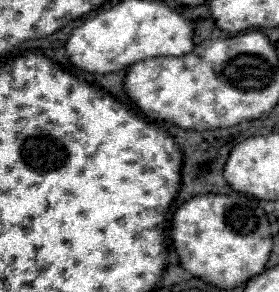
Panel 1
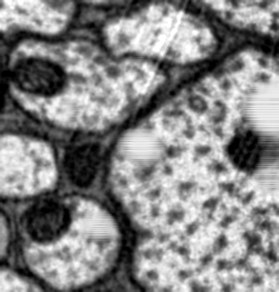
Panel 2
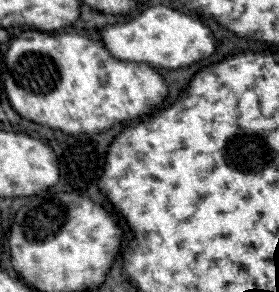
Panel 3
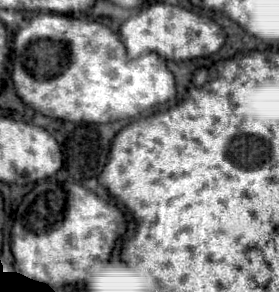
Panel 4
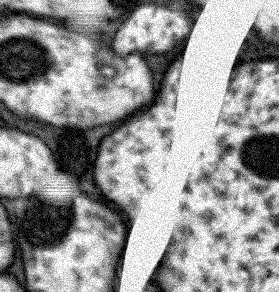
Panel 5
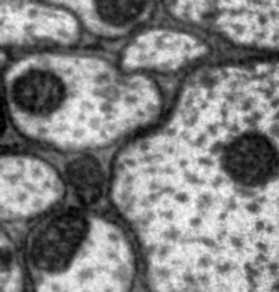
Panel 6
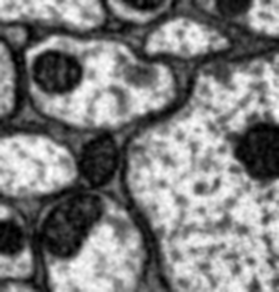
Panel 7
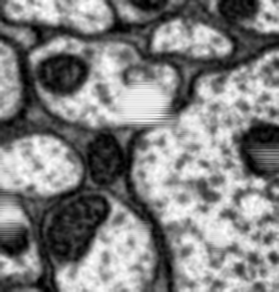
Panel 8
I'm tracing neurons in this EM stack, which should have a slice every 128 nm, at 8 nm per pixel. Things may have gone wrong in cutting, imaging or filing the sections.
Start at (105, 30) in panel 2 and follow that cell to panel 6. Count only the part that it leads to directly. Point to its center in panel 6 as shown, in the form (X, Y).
(158, 49)

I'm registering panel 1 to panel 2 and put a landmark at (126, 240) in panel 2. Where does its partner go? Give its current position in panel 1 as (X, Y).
(161, 239)

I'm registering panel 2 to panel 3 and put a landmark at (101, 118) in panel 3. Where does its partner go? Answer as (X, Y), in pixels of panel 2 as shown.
(107, 119)

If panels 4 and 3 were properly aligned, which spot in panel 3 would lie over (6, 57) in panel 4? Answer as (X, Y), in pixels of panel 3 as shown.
(2, 74)

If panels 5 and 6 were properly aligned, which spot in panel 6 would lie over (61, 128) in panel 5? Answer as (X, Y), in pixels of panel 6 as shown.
(67, 151)

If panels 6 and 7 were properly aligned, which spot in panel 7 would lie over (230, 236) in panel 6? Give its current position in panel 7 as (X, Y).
(235, 227)

